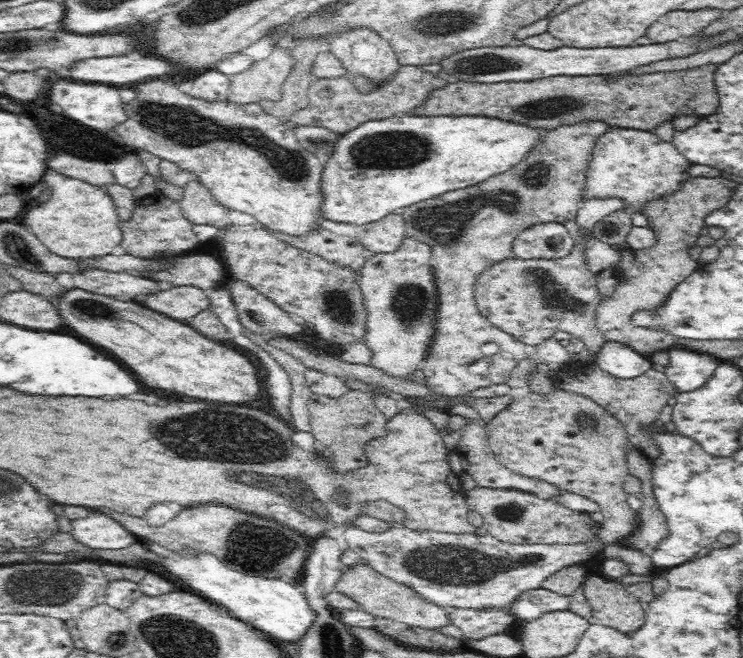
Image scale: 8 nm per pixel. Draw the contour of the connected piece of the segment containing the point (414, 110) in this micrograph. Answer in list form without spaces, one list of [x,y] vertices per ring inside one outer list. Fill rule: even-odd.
[[[403,66],[394,78],[381,89],[374,89],[369,95],[358,94],[351,80],[346,76],[330,80],[313,81],[308,90],[309,102],[302,111],[288,117],[297,127],[320,127],[344,135],[369,121],[383,120],[396,115],[420,115],[420,109],[438,90],[444,90],[454,78],[438,78],[434,72],[423,72],[416,66]]]

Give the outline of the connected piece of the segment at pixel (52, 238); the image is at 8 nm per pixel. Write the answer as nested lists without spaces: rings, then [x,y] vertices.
[[[46,172],[42,176],[44,182],[54,190],[50,200],[42,206],[36,206],[26,212],[23,225],[32,228],[40,242],[50,248],[54,254],[66,258],[90,258],[90,256],[106,256],[123,241],[121,219],[113,196],[105,187],[89,182],[68,178],[62,174]]]

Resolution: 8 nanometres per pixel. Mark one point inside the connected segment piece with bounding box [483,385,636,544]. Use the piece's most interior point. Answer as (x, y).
(562, 437)

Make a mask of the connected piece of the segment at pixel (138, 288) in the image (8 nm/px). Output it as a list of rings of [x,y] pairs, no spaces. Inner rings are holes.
[[[88,267],[72,274],[74,286],[90,292],[90,294],[100,294],[100,296],[116,296],[116,299],[134,298],[140,294],[152,294],[158,290],[170,288],[170,284],[156,284],[146,278],[130,276],[130,274],[120,274],[120,272],[110,272],[108,270],[98,270],[98,268]]]

